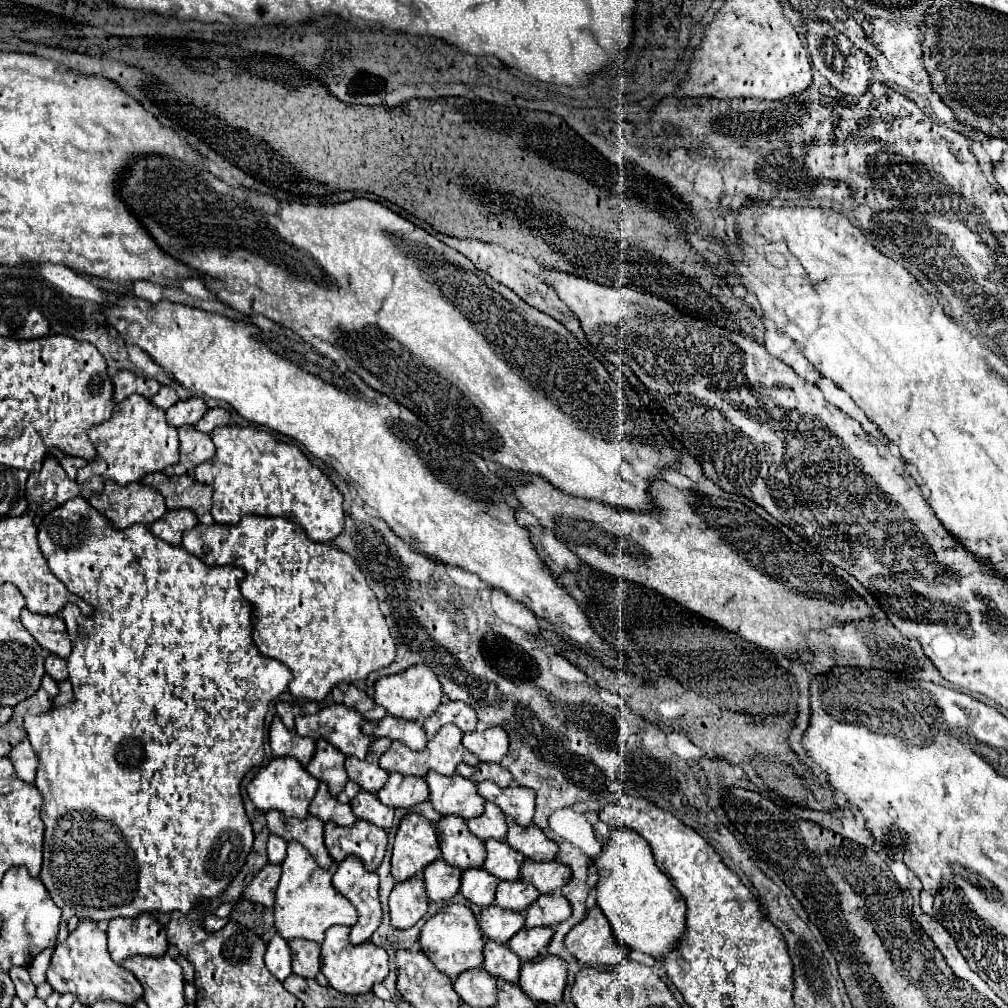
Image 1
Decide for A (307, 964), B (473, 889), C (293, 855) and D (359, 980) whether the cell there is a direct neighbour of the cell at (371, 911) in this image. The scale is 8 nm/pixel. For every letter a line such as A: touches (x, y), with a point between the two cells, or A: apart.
A: apart
B: apart
C: touches (344, 896)
D: touches (354, 943)

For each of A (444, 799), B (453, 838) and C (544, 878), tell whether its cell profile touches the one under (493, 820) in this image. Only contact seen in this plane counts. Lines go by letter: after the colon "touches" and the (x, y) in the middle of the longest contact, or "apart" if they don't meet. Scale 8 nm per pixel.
A: touches (478, 815)
B: touches (473, 833)
C: apart

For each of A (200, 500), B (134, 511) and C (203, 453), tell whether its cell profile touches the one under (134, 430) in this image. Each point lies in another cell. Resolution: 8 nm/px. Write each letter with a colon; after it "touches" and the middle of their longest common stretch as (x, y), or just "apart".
A: touches (150, 473)
B: touches (120, 483)
C: touches (179, 446)

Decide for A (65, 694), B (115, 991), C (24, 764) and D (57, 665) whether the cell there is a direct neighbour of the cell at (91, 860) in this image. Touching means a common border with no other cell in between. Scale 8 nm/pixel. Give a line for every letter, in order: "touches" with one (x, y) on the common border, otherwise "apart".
A: touches (70, 699)
B: touches (89, 918)
C: touches (35, 755)
D: touches (67, 669)

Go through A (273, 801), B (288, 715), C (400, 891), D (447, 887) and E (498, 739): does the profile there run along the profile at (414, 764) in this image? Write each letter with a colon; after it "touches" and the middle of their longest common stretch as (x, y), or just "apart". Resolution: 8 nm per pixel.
A: apart
B: apart
C: apart
D: apart
E: touches (468, 749)

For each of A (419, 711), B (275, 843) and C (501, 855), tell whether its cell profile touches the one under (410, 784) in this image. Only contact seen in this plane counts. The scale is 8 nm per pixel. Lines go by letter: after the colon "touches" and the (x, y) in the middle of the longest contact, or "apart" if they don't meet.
A: apart
B: apart
C: apart

